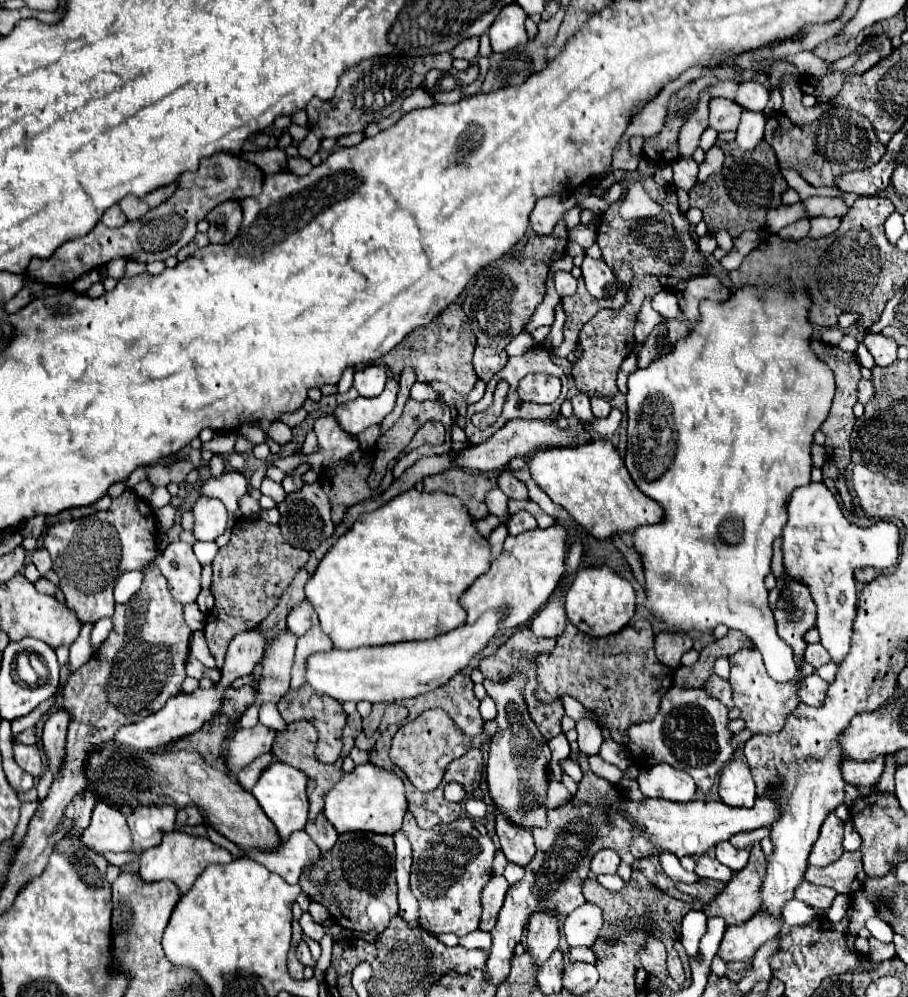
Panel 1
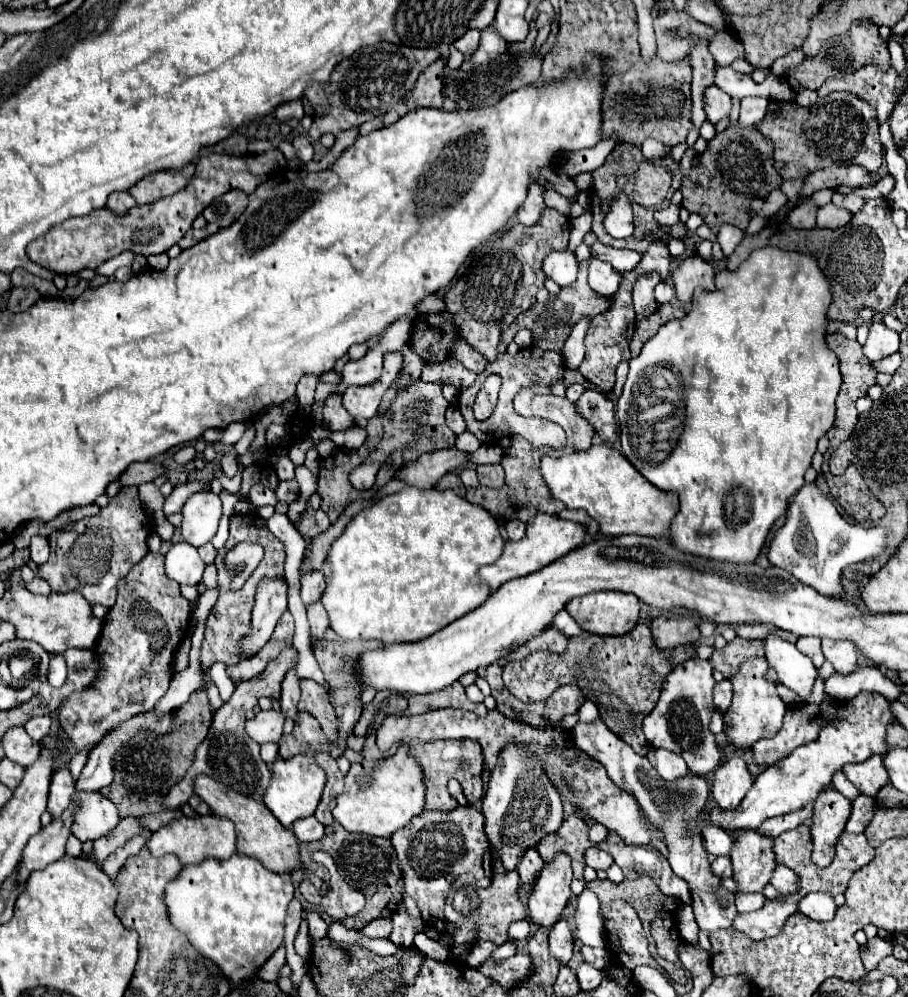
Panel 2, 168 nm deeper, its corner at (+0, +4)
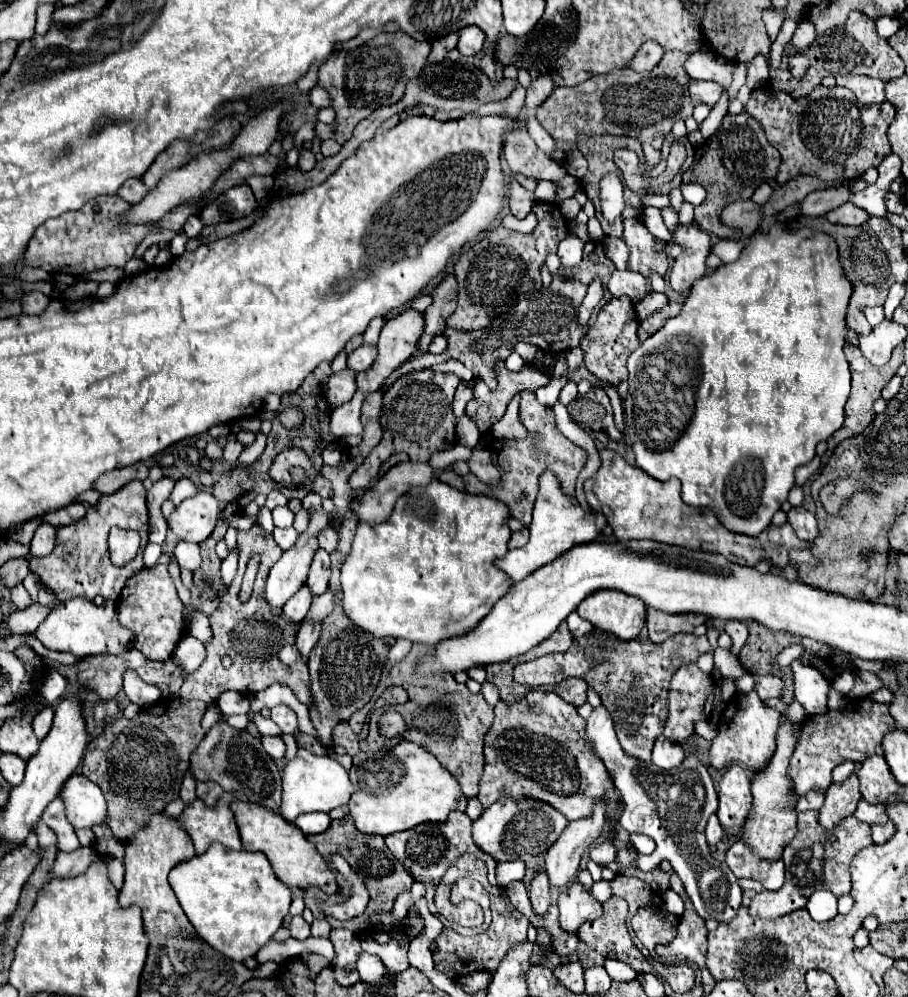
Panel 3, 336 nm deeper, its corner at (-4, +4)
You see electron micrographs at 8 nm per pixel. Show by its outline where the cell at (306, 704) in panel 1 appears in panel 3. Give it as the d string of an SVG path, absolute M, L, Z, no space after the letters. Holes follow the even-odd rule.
M258 523L248 529L240 531L238 529L238 575L234 583L228 587L228 591L222 595L218 609L210 615L210 625L212 625L212 639L206 641L206 659L204 663L186 677L180 697L184 699L200 699L204 703L214 703L224 691L238 691L244 695L254 695L262 689L266 689L272 683L286 683L288 687L294 689L296 697L306 705L314 705L314 697L310 693L310 673L306 663L302 661L294 637L298 631L298 625L288 625L288 621L282 621L280 615L270 613L266 609L266 601L262 601L262 589L268 577L270 567L280 559L282 549L276 545L274 537L266 533ZM252 551L260 553L260 569L254 581L254 591L248 603L238 601L238 585L242 581L244 573L244 559L250 557ZM230 655L234 665L230 669L222 667L222 657Z

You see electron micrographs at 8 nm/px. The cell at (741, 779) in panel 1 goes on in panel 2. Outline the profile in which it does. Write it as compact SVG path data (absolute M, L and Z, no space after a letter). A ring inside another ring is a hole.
M734 755L730 761L720 765L714 773L712 797L720 809L734 809L746 797L752 787L752 775L742 757Z

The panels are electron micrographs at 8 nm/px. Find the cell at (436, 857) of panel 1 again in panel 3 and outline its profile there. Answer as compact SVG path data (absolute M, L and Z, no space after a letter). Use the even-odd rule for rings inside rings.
M454 811L448 815L448 819L444 823L422 823L410 831L402 831L402 833L392 833L390 837L386 837L386 845L392 851L392 855L406 867L406 871L412 875L414 881L420 881L426 887L426 901L428 901L428 909L432 911L432 915L440 917L436 905L434 905L434 891L436 885L440 883L440 879L444 877L446 869L464 853L472 853L478 859L482 859L488 867L488 881L490 885L496 885L496 859L490 857L488 853L484 853L472 839L472 819L466 813Z

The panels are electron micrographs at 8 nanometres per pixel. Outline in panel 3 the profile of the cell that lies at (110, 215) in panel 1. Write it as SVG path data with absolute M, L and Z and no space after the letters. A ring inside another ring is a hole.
M134 179L134 181L126 181L126 185L122 185L122 189L118 189L118 195L128 201L130 205L138 205L144 197L146 197L148 189L142 185L140 179Z

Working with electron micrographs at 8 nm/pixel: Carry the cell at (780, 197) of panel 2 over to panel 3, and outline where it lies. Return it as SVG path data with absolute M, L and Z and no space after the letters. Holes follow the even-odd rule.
M750 199L734 201L734 203L726 205L726 209L722 211L722 221L726 221L726 225L734 225L734 227L742 229L744 235L750 235L762 221L762 205L758 205Z

